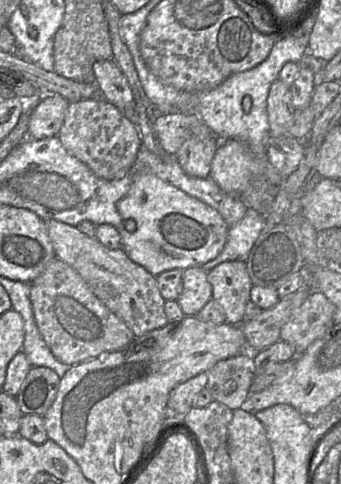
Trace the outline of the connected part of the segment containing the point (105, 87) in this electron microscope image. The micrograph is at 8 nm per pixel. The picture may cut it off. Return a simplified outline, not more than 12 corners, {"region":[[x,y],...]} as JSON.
{"region":[[115,60],[92,69],[100,96],[119,109],[134,101]]}

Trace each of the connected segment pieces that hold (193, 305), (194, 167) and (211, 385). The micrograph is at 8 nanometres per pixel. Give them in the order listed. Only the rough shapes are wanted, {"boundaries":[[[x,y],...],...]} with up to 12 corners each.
{"boundaries":[[[183,271],[177,298],[185,316],[196,315],[212,298],[208,271]],[[216,136],[190,138],[174,158],[186,174],[210,177]],[[239,354],[206,374],[213,400],[235,411],[250,395],[255,363]]]}

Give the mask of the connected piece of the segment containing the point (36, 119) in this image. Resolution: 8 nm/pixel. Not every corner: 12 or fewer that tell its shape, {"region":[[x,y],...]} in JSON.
{"region":[[44,95],[29,112],[27,137],[57,135],[69,104]]}

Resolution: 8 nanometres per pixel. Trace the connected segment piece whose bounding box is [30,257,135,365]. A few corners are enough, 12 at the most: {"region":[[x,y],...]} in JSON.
{"region":[[56,257],[30,286],[38,331],[77,365],[129,326]]}

